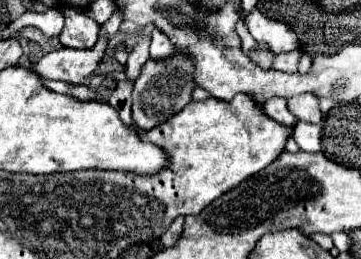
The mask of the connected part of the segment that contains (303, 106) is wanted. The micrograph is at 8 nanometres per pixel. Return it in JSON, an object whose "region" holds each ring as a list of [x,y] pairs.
{"region":[[[303,93],[297,97],[289,99],[289,111],[299,119],[299,121],[309,121],[309,123],[321,123],[321,111],[319,111],[319,99],[313,93]]]}

